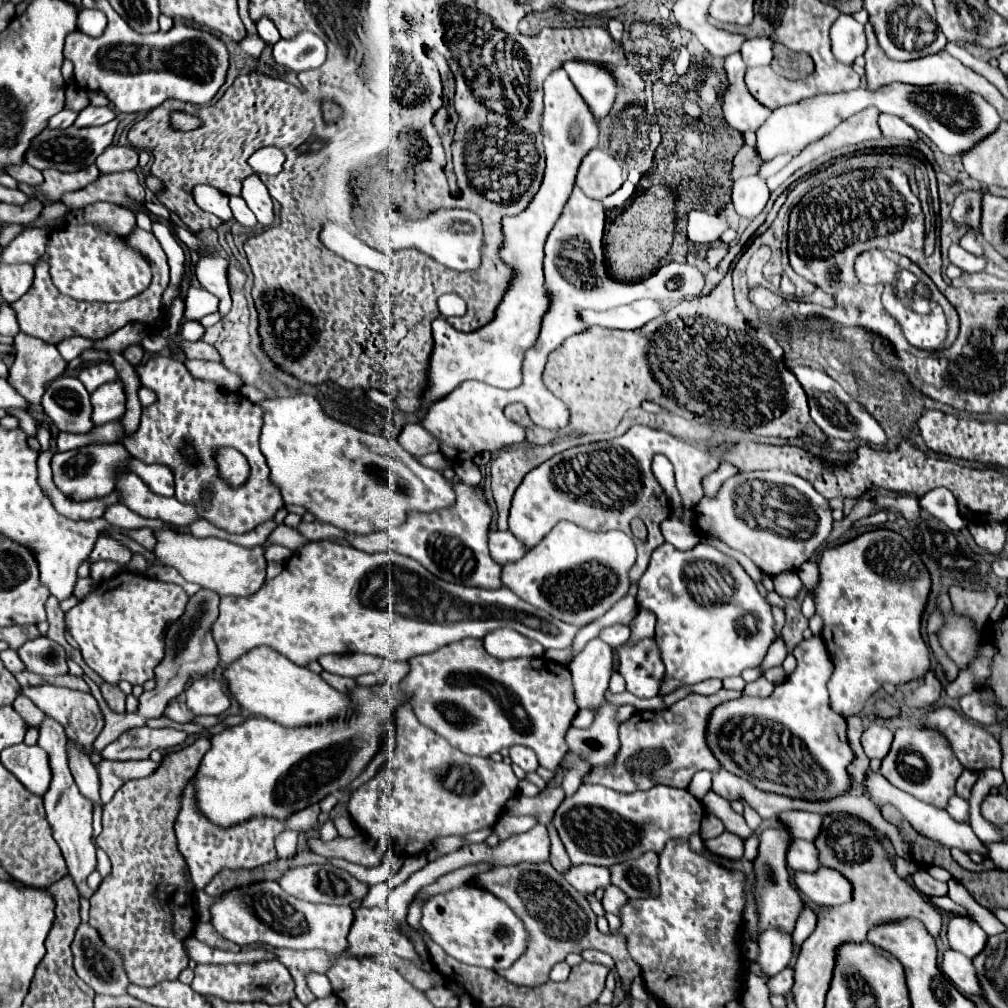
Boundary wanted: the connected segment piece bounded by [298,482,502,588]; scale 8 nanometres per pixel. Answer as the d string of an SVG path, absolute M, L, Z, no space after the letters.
M462 482L454 484L456 490L456 504L452 508L442 508L440 512L430 514L412 514L406 524L398 528L388 528L380 532L372 532L368 536L344 536L338 528L332 528L330 524L300 524L298 530L310 538L312 542L326 540L326 538L346 538L354 548L364 552L400 552L406 556L412 556L416 562L424 564L428 572L434 576L440 576L442 580L452 580L454 584L464 586L476 586L476 588L502 588L502 568L490 558L486 534L492 520L492 510L484 496L480 494L480 488L466 486Z

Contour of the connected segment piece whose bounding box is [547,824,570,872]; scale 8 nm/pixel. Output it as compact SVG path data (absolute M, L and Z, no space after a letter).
M551 824L547 826L547 829L551 842L550 864L552 864L552 866L554 866L558 872L562 872L564 868L568 868L568 864L570 864L570 858L560 840L556 829Z

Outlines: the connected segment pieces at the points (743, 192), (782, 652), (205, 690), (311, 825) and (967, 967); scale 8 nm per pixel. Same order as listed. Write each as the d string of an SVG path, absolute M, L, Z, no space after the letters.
M758 176L740 178L732 188L732 204L738 216L754 220L766 206L770 190Z
M778 640L776 644L772 644L772 648L768 650L766 658L762 660L762 664L760 664L760 670L762 670L762 672L766 672L766 670L770 670L770 668L774 668L774 666L780 666L780 664L784 662L786 654L788 654L788 650L786 650L786 644L784 644L784 640Z
M200 678L186 690L186 704L196 716L218 716L230 706L230 692L224 680Z
M312 804L296 814L292 814L288 820L286 820L286 828L290 830L296 830L296 832L308 832L308 830L314 830L318 828L318 816L320 816L320 806L318 804Z
M946 950L944 958L942 958L942 972L950 978L950 982L954 986L960 988L962 994L966 994L966 996L982 994L980 984L976 980L976 970L972 968L972 960L966 958L964 954Z

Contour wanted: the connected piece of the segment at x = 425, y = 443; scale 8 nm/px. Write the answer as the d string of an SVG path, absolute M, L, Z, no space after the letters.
M404 424L404 428L398 434L398 444L408 450L412 456L424 456L430 452L438 452L436 438L424 428L418 428L418 424Z

